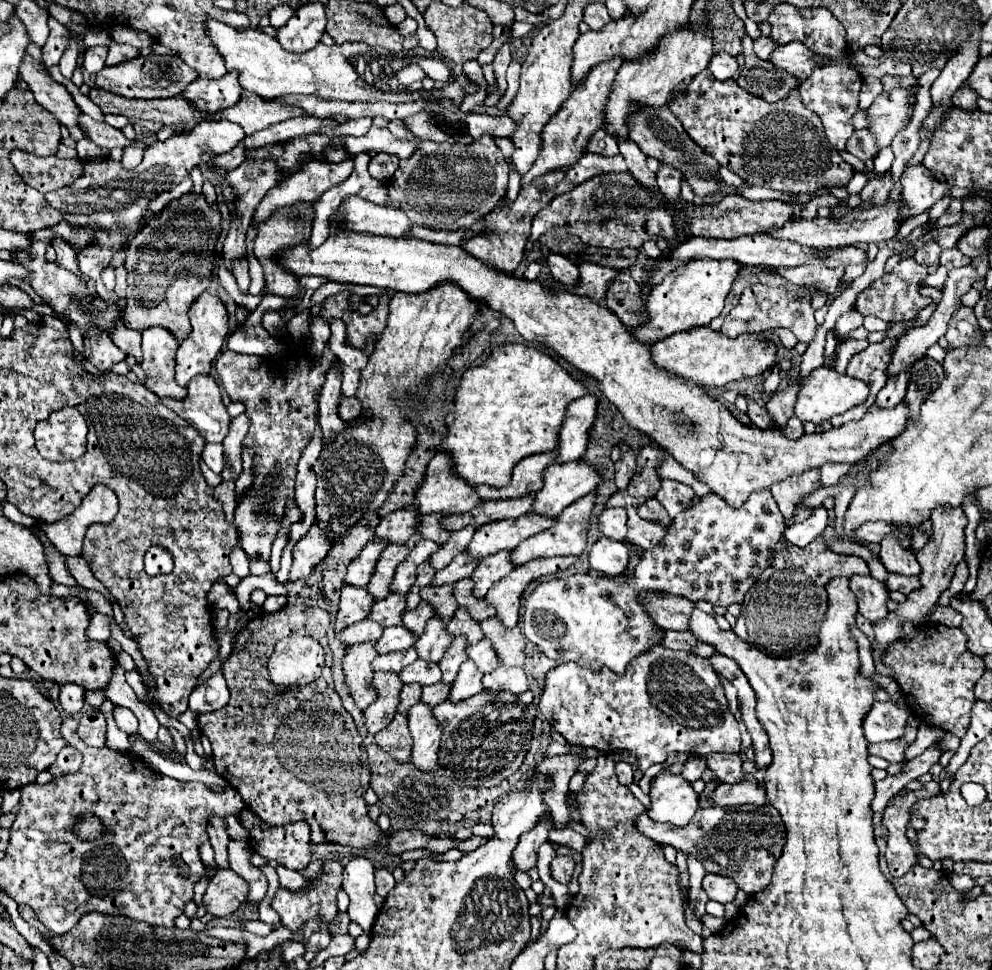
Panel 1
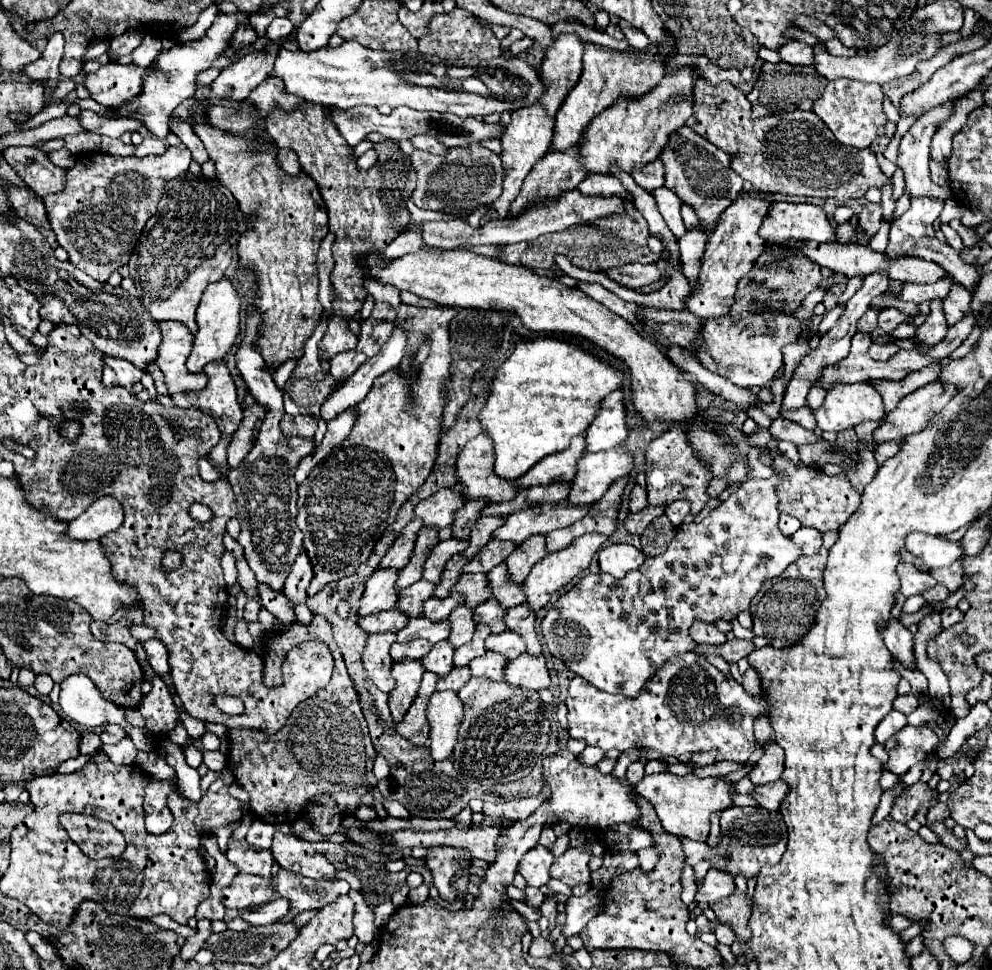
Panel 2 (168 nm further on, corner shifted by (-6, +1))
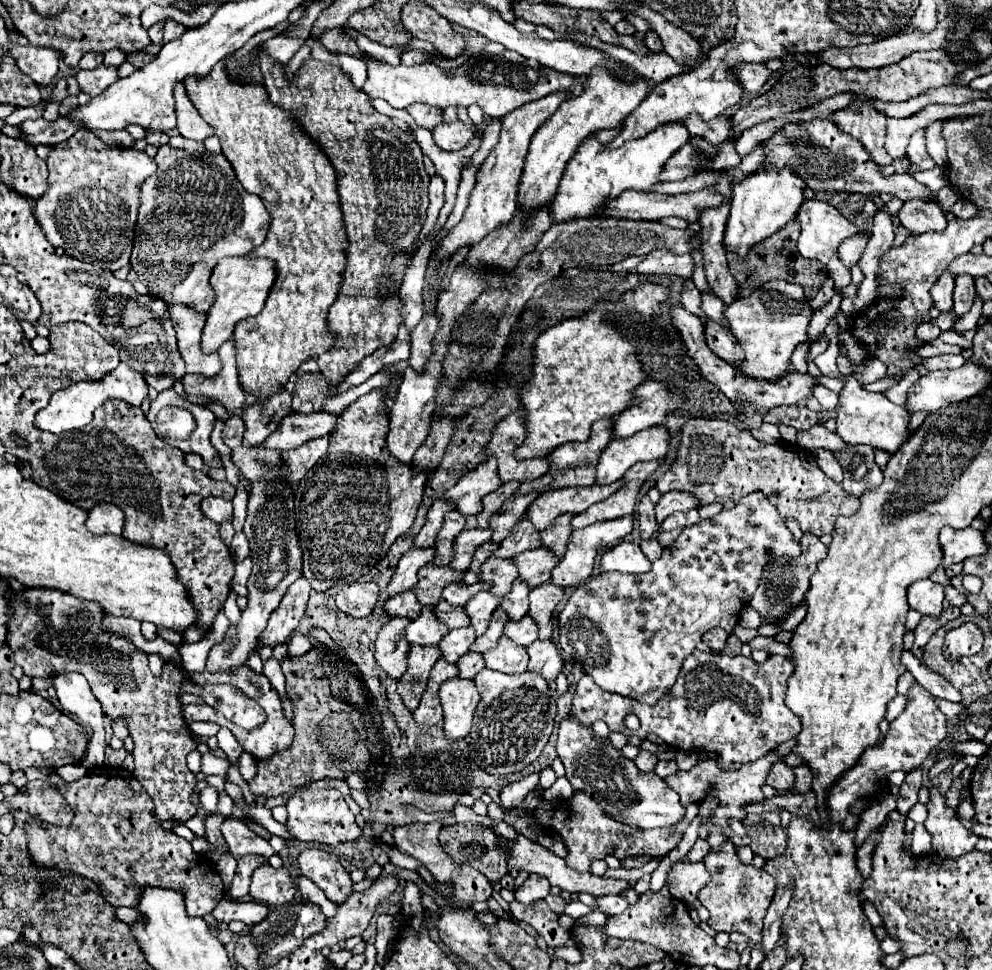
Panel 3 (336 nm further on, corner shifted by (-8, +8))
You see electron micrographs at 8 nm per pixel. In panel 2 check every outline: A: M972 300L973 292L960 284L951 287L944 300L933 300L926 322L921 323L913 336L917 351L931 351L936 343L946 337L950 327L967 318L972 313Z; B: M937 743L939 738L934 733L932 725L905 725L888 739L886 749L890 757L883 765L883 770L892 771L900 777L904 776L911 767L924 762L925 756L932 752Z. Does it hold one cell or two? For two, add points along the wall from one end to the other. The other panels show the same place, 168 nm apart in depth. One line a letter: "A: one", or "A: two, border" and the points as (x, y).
A: two, border (943, 300), (942, 310), (948, 328)
B: one

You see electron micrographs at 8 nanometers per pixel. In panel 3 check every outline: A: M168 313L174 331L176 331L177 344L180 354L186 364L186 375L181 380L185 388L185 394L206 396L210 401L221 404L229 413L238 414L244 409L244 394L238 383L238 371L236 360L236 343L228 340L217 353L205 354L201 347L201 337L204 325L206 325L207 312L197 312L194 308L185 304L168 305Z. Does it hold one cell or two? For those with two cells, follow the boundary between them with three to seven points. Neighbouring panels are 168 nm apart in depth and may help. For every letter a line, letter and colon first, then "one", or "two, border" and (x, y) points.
A: two, border (218, 353), (221, 367), (215, 374), (206, 376), (201, 373), (187, 373)

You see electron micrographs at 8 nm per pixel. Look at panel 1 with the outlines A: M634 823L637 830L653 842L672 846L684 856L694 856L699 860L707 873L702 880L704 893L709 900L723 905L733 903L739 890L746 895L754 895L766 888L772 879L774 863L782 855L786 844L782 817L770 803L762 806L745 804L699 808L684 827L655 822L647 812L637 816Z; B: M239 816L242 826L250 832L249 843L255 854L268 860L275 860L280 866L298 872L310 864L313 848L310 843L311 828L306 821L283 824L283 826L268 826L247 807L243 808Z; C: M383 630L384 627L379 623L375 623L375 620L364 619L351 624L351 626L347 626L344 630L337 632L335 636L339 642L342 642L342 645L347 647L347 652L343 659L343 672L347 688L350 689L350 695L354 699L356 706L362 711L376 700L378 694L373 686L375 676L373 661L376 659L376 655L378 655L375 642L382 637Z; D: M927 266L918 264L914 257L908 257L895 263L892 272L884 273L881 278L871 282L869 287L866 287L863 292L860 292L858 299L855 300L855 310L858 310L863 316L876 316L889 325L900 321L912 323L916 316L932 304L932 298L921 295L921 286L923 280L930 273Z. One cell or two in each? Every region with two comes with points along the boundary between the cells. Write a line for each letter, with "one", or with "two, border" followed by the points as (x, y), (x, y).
A: two, border (707, 873), (727, 876), (739, 889)
B: one
C: two, border (374, 643), (366, 641), (347, 647)
D: one

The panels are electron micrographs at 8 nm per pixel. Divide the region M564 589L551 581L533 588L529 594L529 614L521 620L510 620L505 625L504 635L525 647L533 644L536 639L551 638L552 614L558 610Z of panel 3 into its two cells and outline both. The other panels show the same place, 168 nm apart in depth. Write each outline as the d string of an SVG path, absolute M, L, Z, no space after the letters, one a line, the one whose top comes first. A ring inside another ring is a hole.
M548 581L540 584L529 594L529 615L538 625L539 639L551 638L553 633L552 614L558 610L565 588Z
M526 614L521 620L510 620L505 625L504 635L509 636L516 644L527 647L539 639L538 625L532 615Z

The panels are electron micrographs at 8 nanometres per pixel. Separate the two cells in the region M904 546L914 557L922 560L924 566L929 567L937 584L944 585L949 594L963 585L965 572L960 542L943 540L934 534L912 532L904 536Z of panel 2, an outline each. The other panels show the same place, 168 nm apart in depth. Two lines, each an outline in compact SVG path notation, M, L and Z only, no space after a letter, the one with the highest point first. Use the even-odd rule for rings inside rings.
M908 533L904 536L904 546L929 569L946 567L963 558L960 542L943 540L934 534Z
M957 560L946 567L929 569L929 572L935 577L937 584L944 585L949 594L954 593L963 585L964 567L961 560Z

